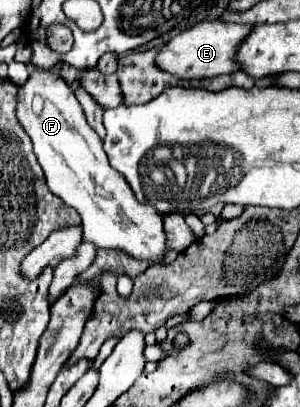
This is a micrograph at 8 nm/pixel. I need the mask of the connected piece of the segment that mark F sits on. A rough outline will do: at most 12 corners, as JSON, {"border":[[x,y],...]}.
{"border":[[50,71],[16,115],[83,242],[162,265],[160,213],[110,167],[72,87]]}

